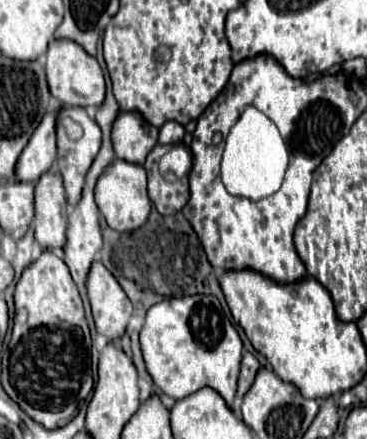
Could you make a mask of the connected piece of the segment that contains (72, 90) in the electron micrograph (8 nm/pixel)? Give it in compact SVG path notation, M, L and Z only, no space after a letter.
M52 40L46 54L46 78L54 98L66 106L102 106L106 96L106 80L94 56L72 40Z

